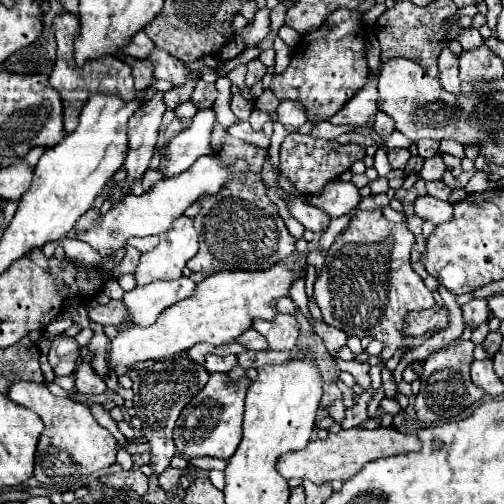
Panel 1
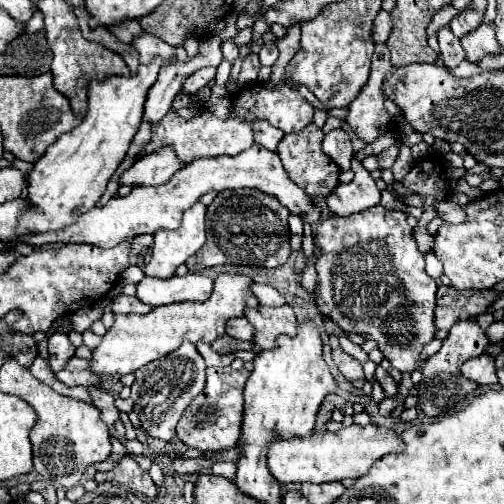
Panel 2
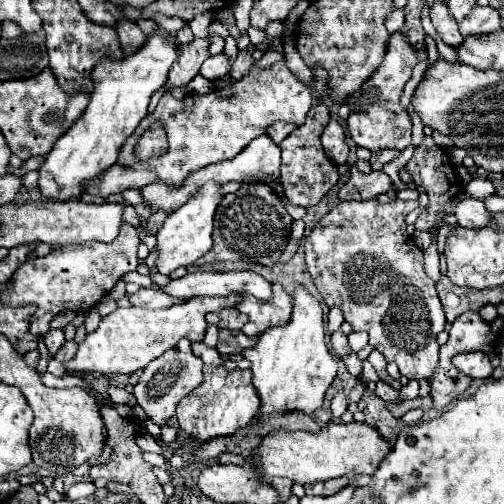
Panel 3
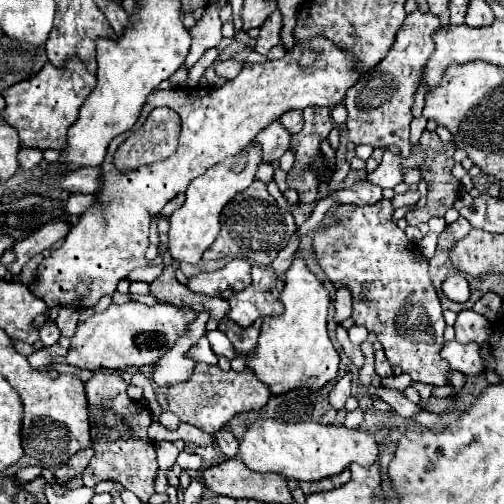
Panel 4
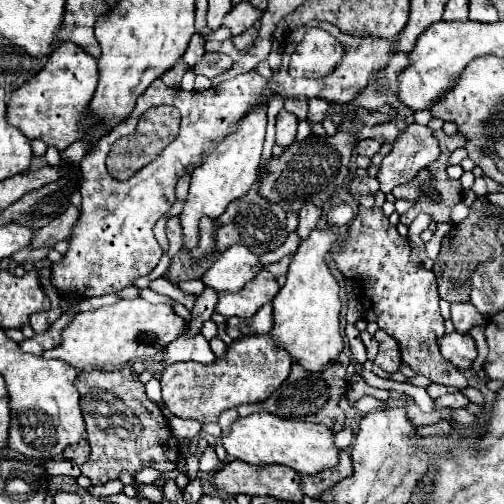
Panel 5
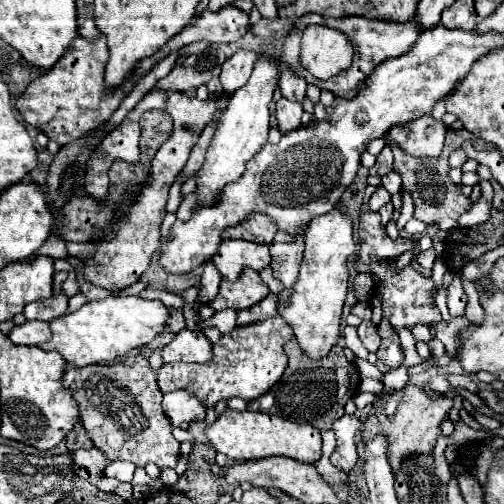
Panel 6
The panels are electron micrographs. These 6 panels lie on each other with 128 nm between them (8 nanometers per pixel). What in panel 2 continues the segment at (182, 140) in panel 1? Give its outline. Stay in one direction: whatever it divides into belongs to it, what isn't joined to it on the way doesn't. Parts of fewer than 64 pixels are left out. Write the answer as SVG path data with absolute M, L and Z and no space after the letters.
M160 148L136 160L134 166L122 174L120 184L158 186L158 184L168 182L180 168L184 168L184 162L176 156L174 148Z

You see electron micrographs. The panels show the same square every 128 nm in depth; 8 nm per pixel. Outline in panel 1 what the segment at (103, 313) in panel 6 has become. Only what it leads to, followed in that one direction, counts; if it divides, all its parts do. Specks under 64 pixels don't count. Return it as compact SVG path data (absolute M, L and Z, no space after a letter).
M274 264L268 270L226 270L214 272L206 276L198 286L194 296L188 300L176 302L174 306L166 308L154 326L138 328L132 326L128 330L120 330L118 336L112 340L112 352L108 358L110 368L114 366L132 366L136 362L166 358L178 354L182 350L190 350L198 342L208 342L212 346L222 346L236 342L240 334L244 334L254 318L274 320L276 300L288 296L290 286L298 280L306 278L306 268L300 264Z

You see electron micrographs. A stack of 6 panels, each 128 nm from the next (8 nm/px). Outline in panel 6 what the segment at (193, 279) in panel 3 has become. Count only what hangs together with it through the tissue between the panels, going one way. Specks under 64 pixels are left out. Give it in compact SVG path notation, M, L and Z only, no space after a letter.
M224 240L214 254L212 262L226 280L238 280L240 270L252 268L260 272L270 264L270 252L266 244L254 244L246 240Z

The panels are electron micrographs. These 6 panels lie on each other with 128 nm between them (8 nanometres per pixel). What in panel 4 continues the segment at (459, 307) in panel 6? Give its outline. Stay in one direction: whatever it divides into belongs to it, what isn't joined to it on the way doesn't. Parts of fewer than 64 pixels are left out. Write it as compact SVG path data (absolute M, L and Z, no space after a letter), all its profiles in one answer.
M474 310L458 312L454 330L456 330L456 342L460 344L476 342L482 348L488 346L488 340L492 336L492 324L484 316L476 314Z

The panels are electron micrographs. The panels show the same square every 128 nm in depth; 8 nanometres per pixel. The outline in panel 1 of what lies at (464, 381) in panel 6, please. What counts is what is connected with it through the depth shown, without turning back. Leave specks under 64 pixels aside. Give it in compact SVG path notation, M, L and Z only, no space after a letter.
M358 210L350 220L350 228L346 228L336 242L332 244L322 274L314 284L314 300L322 310L322 320L338 330L348 334L348 324L368 322L364 324L366 334L370 338L384 342L384 350L380 354L380 364L371 366L369 374L371 387L368 392L354 402L354 406L346 408L346 416L342 420L342 430L354 428L362 424L366 416L366 406L372 400L374 390L382 385L381 371L386 362L396 352L400 340L404 338L402 320L412 310L426 310L434 306L432 292L424 286L422 278L410 266L410 248L414 246L414 236L408 232L404 224L388 222L380 210Z

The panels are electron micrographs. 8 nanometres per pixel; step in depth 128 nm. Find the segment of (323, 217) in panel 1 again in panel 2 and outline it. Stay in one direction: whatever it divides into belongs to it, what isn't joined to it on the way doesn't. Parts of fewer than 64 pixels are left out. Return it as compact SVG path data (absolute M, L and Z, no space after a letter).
M254 144L252 148L236 154L236 156L214 156L214 158L200 158L194 160L192 164L184 166L180 172L176 172L166 184L160 186L138 186L132 188L128 196L118 196L112 198L106 206L102 208L92 208L86 214L80 214L78 220L60 230L60 232L46 232L46 234L30 234L22 236L22 242L30 242L32 246L42 246L42 244L54 244L54 242L64 242L64 244L92 244L100 248L114 248L116 244L124 240L132 240L140 234L156 234L158 230L174 230L180 226L182 212L188 210L202 194L206 192L220 192L220 190L236 190L236 188L256 188L266 194L272 194L280 200L282 206L286 206L292 214L304 216L302 220L308 224L318 222L320 218L320 208L308 200L306 192L298 188L284 172L282 162L276 152L266 150L264 146Z

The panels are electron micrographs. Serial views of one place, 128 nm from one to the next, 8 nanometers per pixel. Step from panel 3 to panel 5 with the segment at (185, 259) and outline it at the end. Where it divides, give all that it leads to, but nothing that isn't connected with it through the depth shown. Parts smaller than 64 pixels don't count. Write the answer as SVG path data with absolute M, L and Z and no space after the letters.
M262 106L262 108L254 108L244 120L240 120L238 130L232 136L224 138L216 146L214 154L206 156L206 162L198 166L196 172L192 172L190 194L180 212L180 224L184 230L184 250L192 250L198 246L198 238L200 238L198 224L204 216L216 220L218 216L224 214L226 206L232 200L244 196L250 190L250 186L256 182L264 132L266 132L266 108Z

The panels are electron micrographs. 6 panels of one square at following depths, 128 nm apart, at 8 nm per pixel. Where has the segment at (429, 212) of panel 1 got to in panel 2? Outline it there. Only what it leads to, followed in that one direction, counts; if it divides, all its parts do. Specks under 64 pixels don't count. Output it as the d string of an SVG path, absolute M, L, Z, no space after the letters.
M440 200L440 202L436 202L436 214L444 222L448 222L448 224L462 224L466 220L462 206L456 204L456 202L452 202L452 200Z

